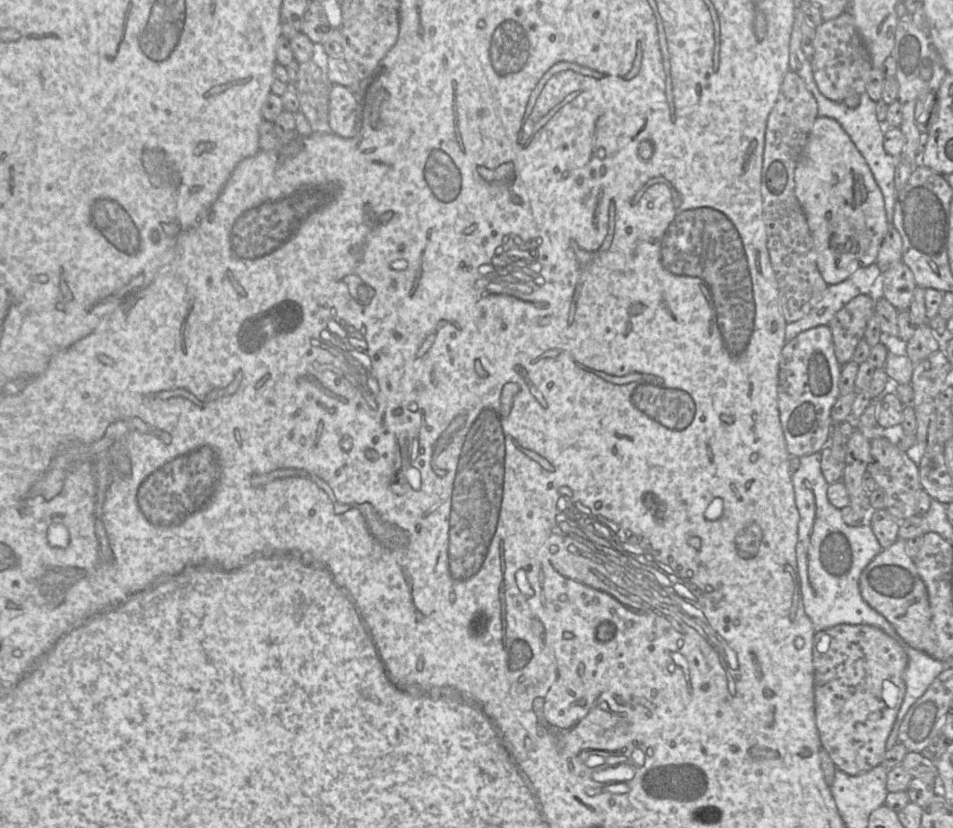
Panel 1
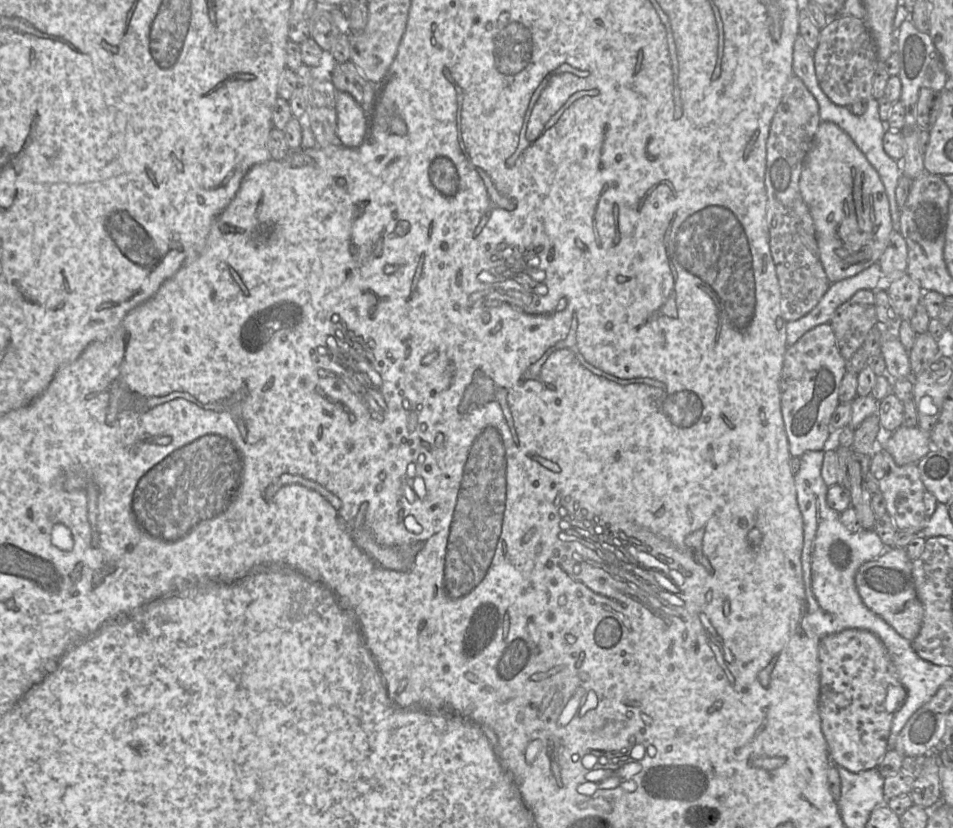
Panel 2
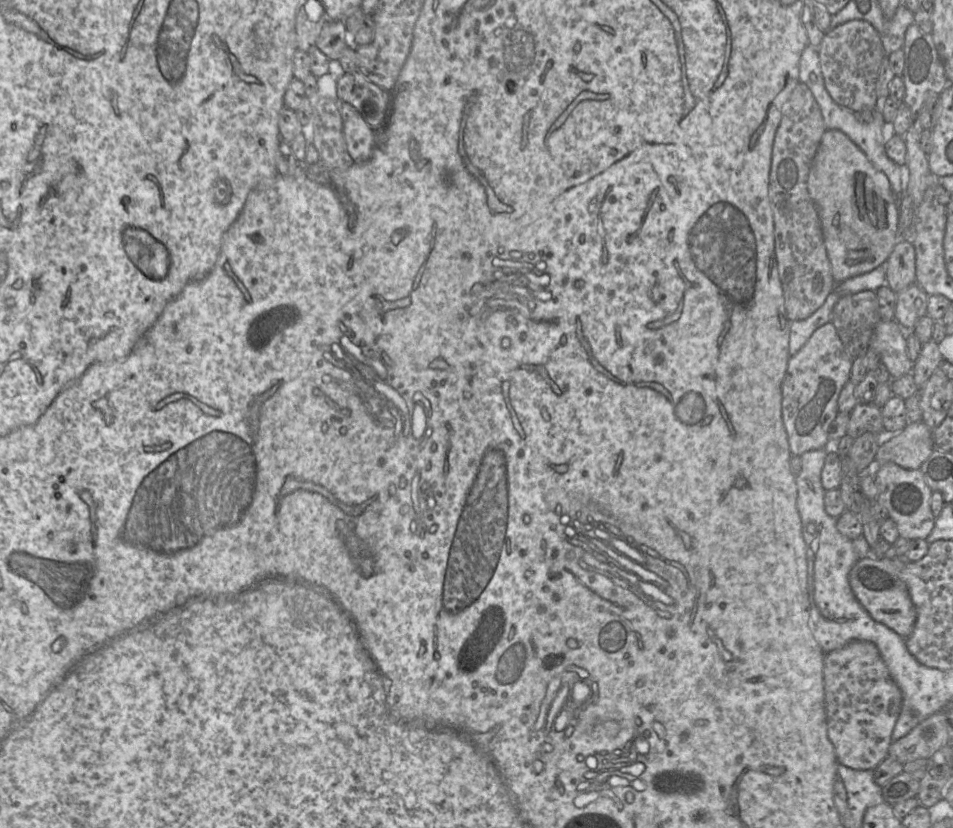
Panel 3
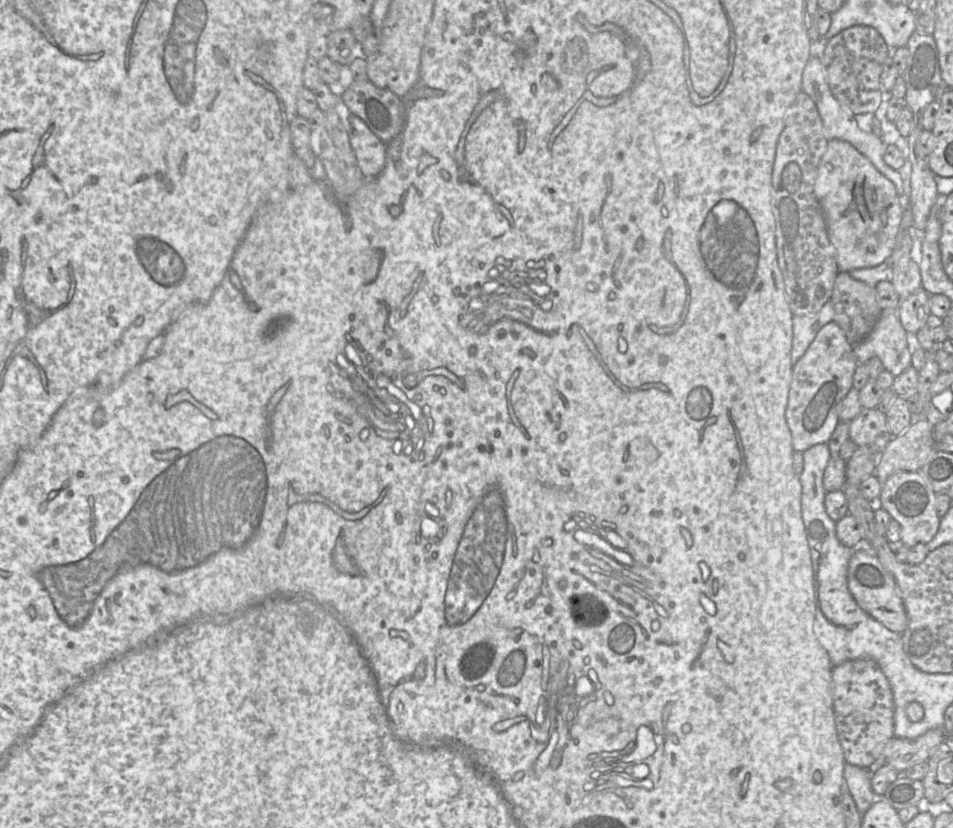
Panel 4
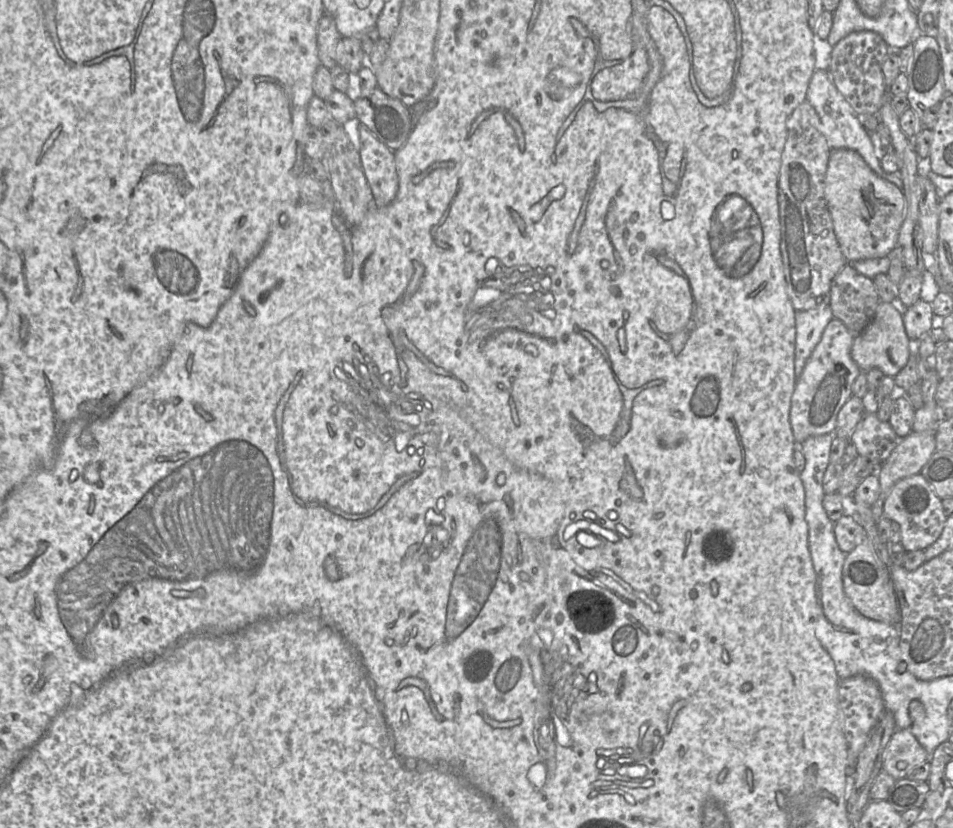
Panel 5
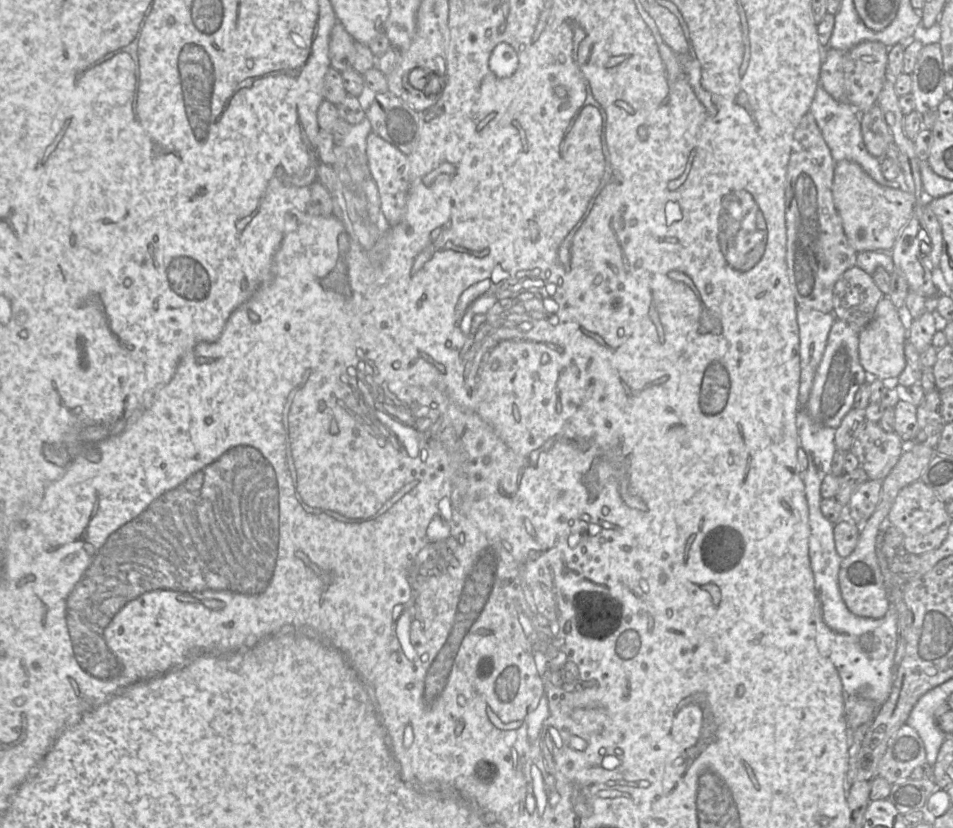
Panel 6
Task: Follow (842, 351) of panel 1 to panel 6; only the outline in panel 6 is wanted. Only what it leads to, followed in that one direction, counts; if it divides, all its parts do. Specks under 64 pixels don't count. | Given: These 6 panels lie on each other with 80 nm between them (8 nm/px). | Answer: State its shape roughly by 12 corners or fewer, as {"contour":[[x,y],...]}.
{"contour":[[854,266],[833,289],[833,314],[861,332],[885,297]]}

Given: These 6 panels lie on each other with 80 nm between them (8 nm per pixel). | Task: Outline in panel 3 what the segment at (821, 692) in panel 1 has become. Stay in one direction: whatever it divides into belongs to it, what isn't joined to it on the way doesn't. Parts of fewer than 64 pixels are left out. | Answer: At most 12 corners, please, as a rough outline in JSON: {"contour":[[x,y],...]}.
{"contour":[[877,646],[824,658],[827,732],[839,764],[889,755],[902,692]]}

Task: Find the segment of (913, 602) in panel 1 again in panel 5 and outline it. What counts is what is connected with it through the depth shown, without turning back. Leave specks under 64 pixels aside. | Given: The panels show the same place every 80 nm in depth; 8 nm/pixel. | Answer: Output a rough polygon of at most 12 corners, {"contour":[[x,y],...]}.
{"contour":[[866,536],[847,554],[844,592],[858,613],[898,626],[889,570]]}

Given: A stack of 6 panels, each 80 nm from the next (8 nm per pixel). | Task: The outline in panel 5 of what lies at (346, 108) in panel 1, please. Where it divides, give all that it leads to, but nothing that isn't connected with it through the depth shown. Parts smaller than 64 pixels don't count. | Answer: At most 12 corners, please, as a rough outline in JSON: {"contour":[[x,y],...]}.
{"contour":[[362,123],[360,159],[374,197],[398,191],[394,151]]}

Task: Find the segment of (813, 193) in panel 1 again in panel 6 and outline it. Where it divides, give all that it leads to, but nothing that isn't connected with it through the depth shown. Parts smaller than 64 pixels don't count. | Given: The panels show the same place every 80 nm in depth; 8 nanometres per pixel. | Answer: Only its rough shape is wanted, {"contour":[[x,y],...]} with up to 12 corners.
{"contour":[[835,163],[832,194],[857,253],[888,254],[913,194]]}

